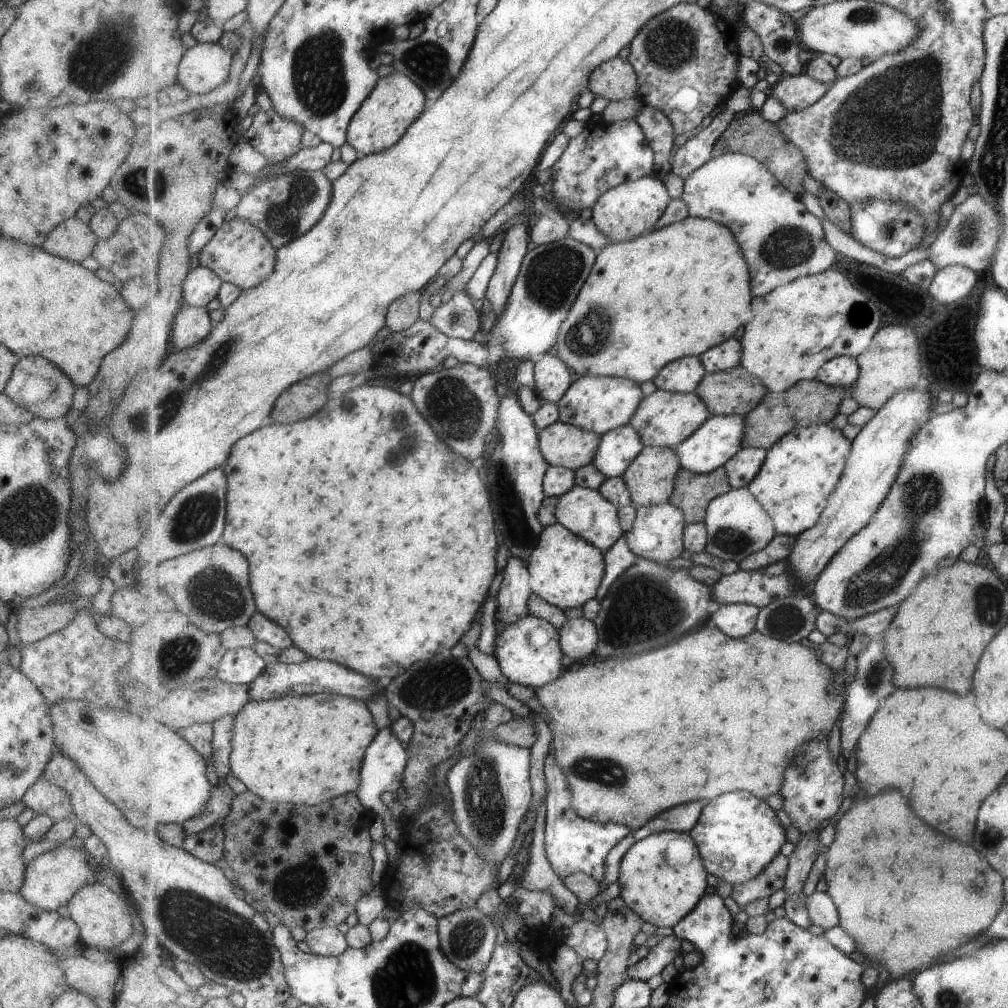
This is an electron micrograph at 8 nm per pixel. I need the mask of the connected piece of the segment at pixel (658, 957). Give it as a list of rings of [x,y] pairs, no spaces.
[[[675,934],[663,936],[661,942],[651,949],[651,952],[638,963],[631,965],[627,970],[627,977],[636,981],[651,980],[653,976],[661,974],[677,956],[684,956],[681,948],[681,938]]]

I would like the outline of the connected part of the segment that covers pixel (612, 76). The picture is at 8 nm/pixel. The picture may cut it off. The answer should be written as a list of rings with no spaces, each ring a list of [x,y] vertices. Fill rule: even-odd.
[[[616,56],[591,73],[589,90],[610,101],[640,98],[638,72],[631,61]]]

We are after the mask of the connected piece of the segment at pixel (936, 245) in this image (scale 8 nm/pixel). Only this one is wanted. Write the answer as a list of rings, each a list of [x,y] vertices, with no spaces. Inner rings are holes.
[[[970,190],[965,200],[961,199],[954,203],[950,219],[943,232],[930,245],[929,260],[938,266],[938,270],[949,265],[961,265],[979,272],[994,258],[995,251],[998,250],[1001,230],[1002,220],[998,209],[987,204],[979,193]]]

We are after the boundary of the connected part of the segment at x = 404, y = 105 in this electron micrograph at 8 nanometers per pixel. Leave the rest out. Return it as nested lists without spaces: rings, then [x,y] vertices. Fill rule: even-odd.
[[[395,71],[381,77],[369,99],[355,113],[348,128],[348,144],[364,155],[380,153],[395,146],[409,126],[423,114],[425,110],[425,91],[402,72]]]

